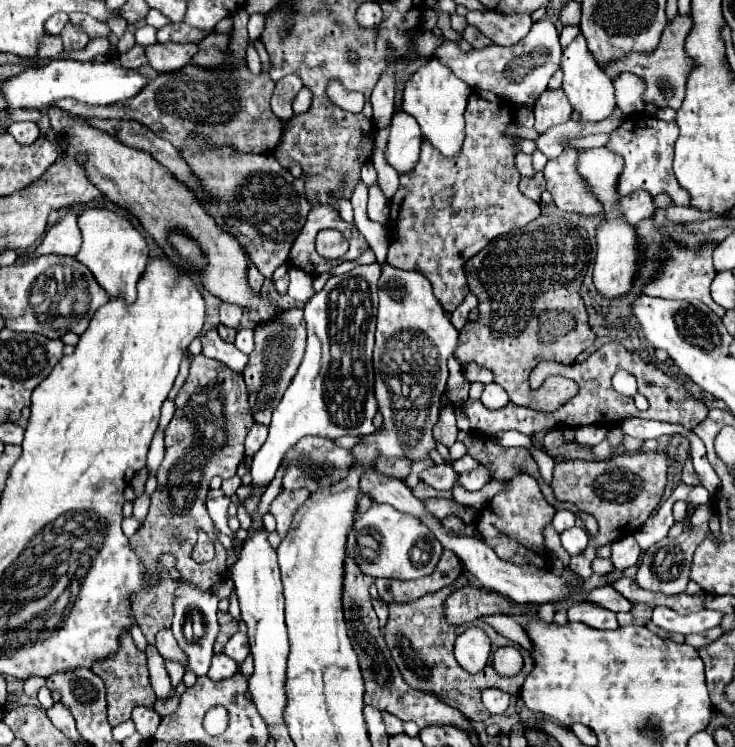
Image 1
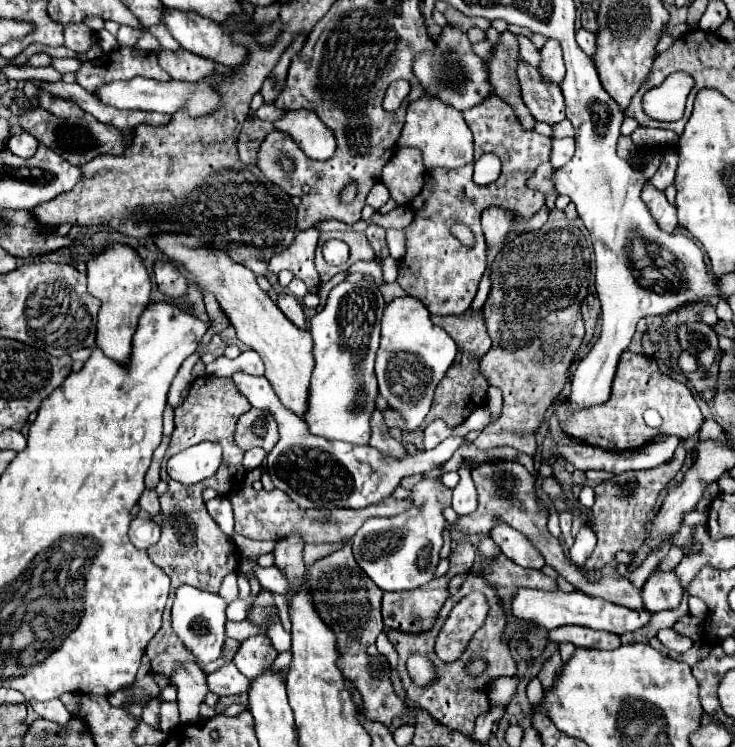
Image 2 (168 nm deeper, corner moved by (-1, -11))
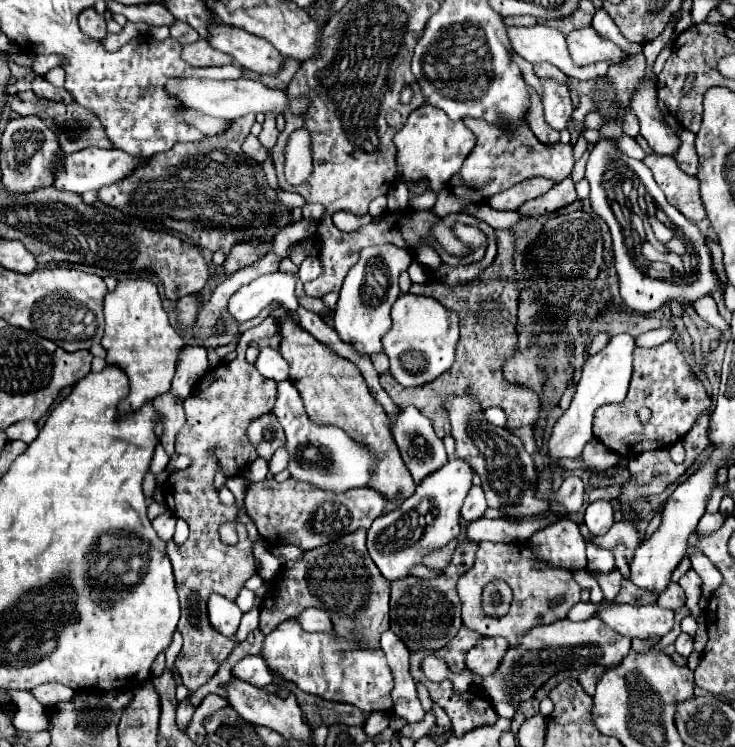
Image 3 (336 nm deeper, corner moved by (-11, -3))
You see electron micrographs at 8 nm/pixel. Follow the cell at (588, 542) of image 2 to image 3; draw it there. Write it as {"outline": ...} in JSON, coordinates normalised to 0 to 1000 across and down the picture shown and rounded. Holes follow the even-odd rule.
{"outline":[[[808,671],[795,684],[795,703],[805,716],[822,716],[835,700],[835,681],[830,671]]]}

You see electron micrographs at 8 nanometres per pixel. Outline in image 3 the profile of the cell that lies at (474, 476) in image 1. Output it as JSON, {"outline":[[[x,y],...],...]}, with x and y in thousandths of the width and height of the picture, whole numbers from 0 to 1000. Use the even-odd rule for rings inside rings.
{"outline":[[[642,652],[634,663],[634,671],[629,676],[629,684],[626,684],[626,692],[634,697],[634,700],[642,700],[653,692],[659,692],[664,676],[661,676],[661,668],[659,668],[659,657],[653,652]]]}

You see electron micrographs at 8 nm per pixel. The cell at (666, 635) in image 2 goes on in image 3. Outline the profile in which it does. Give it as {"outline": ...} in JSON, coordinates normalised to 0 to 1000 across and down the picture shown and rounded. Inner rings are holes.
{"outline":[[[925,847],[917,866],[920,866],[920,874],[925,874],[928,880],[939,880],[939,874],[941,874],[941,853],[933,850],[933,847]]]}

